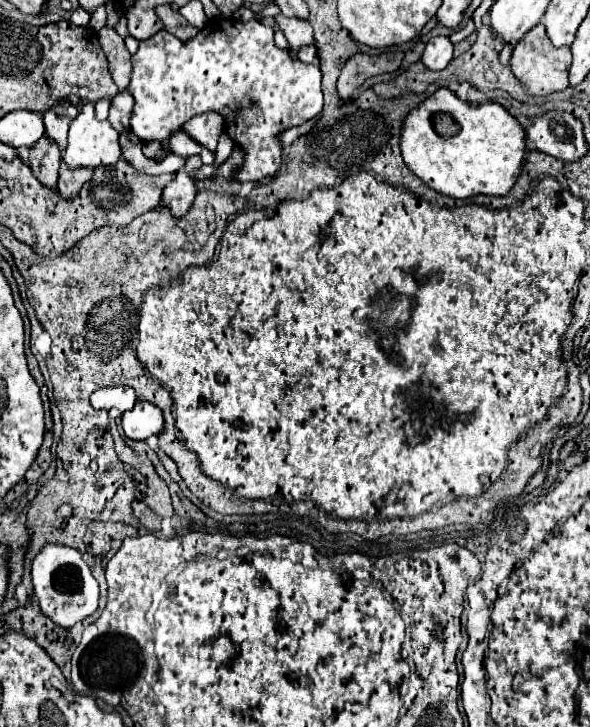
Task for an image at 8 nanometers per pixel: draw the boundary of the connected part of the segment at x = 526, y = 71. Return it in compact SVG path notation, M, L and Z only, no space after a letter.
M537 24L533 30L529 30L529 34L525 34L521 42L517 42L509 64L513 68L513 74L529 88L531 94L547 96L551 92L565 90L569 86L569 62L571 62L571 48L569 46L555 48L549 42L549 36L545 34L545 26Z

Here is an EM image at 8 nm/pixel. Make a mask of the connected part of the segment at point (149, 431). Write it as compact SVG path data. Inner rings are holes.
M137 400L133 410L123 414L123 430L125 436L133 440L147 440L153 434L159 434L163 430L161 410L151 402Z

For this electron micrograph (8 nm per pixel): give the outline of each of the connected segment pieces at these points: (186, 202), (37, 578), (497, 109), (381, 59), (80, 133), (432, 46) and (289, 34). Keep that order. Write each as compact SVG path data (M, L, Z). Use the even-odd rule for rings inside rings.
M189 156L189 158L185 160L183 168L175 174L175 180L165 186L161 200L163 200L165 206L171 208L173 214L183 216L183 214L191 208L191 204L193 204L193 200L195 200L195 196L197 196L195 172L197 172L201 166L203 166L201 156Z
M49 544L39 550L31 564L35 598L43 614L47 614L55 624L63 628L71 628L81 622L85 616L97 610L99 602L99 584L91 574L91 568L83 560L79 550L73 550L65 544Z
M439 88L425 102L413 108L405 116L405 126L401 130L401 154L405 164L433 190L447 194L451 198L469 198L475 194L503 196L515 184L521 164L525 160L525 130L501 104L487 102L471 106L459 100L449 88Z
M357 52L353 58L349 58L349 62L345 62L339 82L337 82L337 90L343 102L353 100L355 90L369 78L381 72L391 72L397 70L401 66L401 58L403 52L385 52L379 56L371 56L371 54L363 54Z
M85 102L79 116L71 122L69 144L63 160L69 168L113 166L121 158L119 132L109 120L95 118L95 104Z
M437 36L427 42L421 60L431 70L443 70L451 58L453 58L453 42L447 36Z
M277 14L275 22L283 30L291 52L299 52L303 46L313 46L313 28L307 20Z

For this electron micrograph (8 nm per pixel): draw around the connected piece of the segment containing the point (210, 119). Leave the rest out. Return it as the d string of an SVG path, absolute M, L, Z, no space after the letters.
M213 112L193 116L183 126L183 130L187 130L187 134L191 138L195 138L199 144L203 144L209 150L217 148L217 140L219 140L223 128L225 128L225 120L219 114L213 114Z

